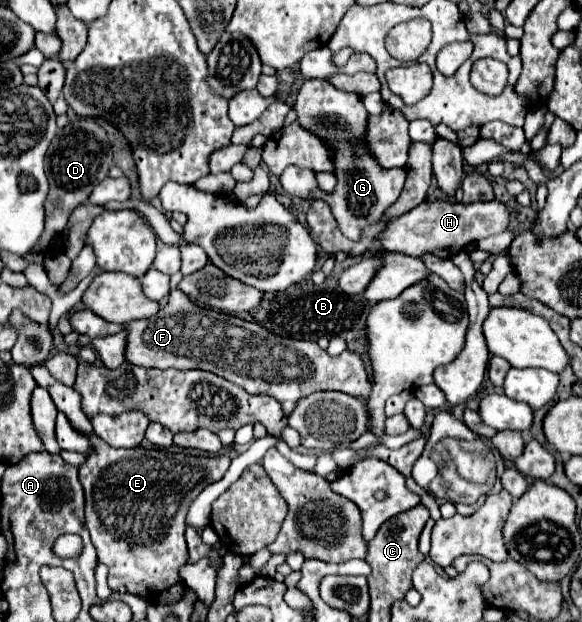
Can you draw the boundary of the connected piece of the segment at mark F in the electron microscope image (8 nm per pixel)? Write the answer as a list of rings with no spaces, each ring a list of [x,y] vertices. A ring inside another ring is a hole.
[[[180,289],[170,291],[168,303],[154,317],[132,321],[130,325],[126,325],[126,331],[128,331],[128,345],[126,345],[128,363],[136,363],[142,367],[154,367],[154,369],[168,369],[168,367],[180,369],[180,371],[202,369],[202,371],[216,373],[228,379],[230,383],[246,389],[252,395],[274,397],[276,401],[280,401],[284,417],[288,417],[294,411],[298,399],[308,397],[314,391],[342,391],[354,397],[364,397],[364,399],[370,397],[372,385],[370,385],[370,379],[366,375],[360,355],[344,351],[342,355],[331,356],[327,350],[318,346],[317,341],[312,341],[312,339],[298,340],[278,337],[266,331],[264,327],[260,327],[258,323],[250,323],[250,321],[238,319],[222,311],[198,307]]]

